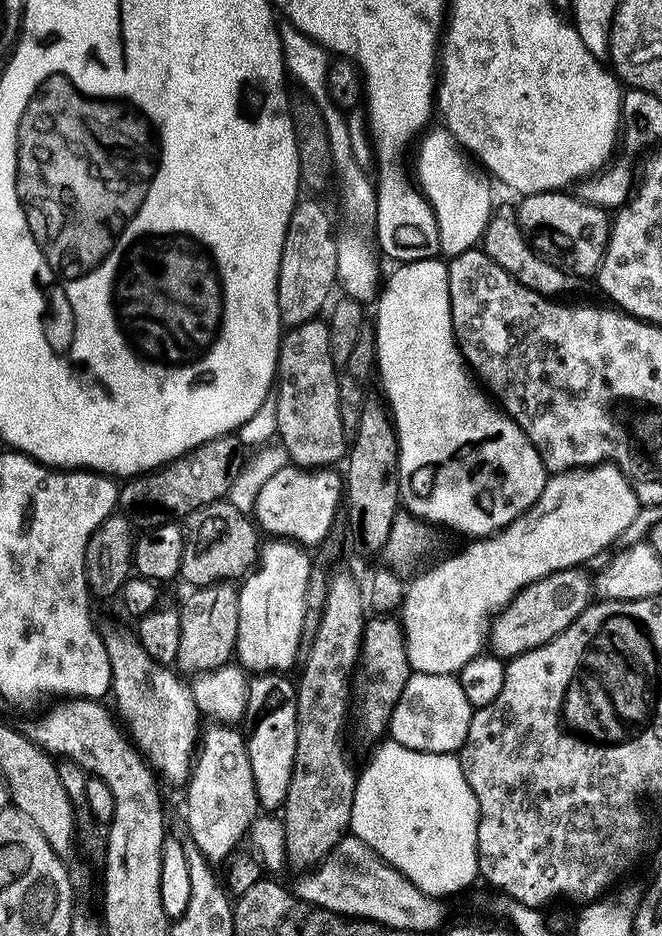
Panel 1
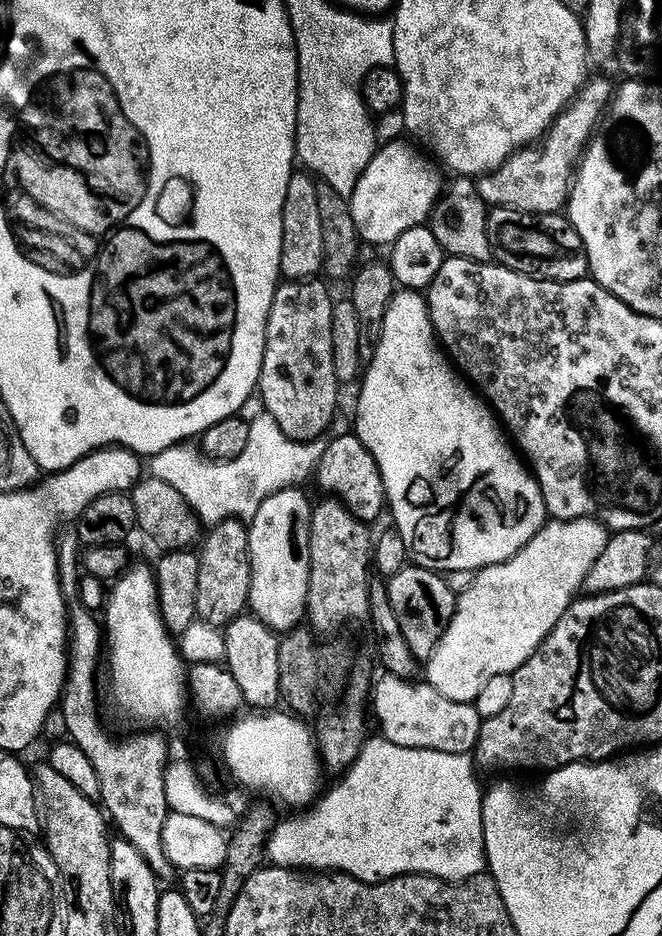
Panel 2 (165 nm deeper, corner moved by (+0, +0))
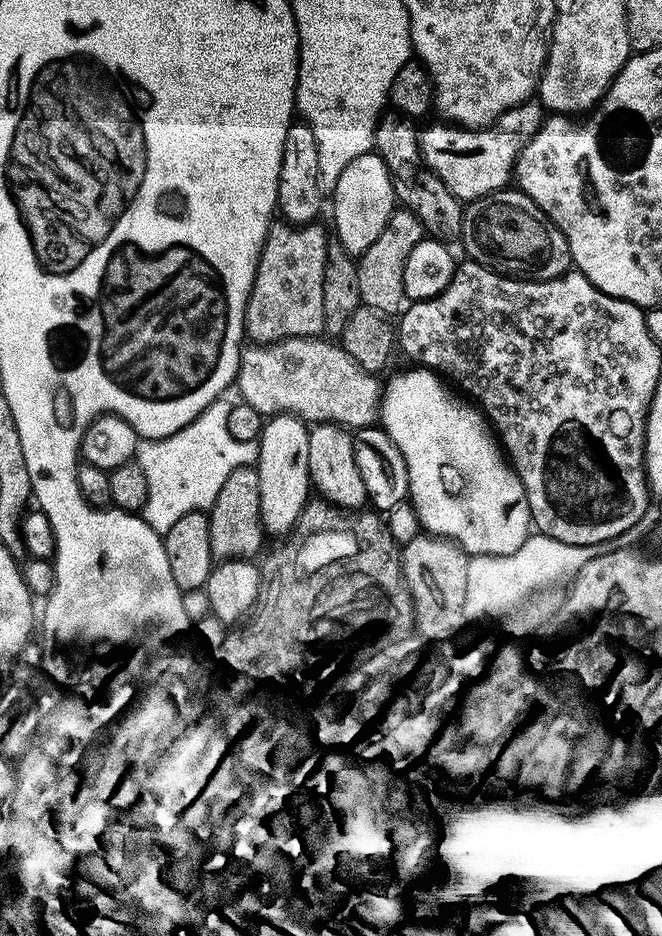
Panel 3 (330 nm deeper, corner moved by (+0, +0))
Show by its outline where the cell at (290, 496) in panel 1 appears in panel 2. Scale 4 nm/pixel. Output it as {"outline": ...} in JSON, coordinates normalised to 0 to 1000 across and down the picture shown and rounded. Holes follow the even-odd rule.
{"outline":[[[535,464],[508,466],[491,473],[489,483],[477,495],[474,513],[491,521],[491,527],[520,538],[541,556],[560,558],[559,556],[573,553],[574,546],[582,546],[583,531],[571,494],[565,494],[559,481],[553,481],[553,476],[547,476],[547,472]]]}

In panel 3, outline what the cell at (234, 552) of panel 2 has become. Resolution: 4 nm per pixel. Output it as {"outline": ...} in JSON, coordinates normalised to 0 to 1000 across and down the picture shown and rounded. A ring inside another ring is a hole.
{"outline":[[[385,499],[353,502],[353,506],[347,506],[341,515],[335,515],[335,524],[329,524],[329,532],[323,532],[313,549],[322,599],[387,596],[387,593],[394,593],[393,584],[397,583],[399,577],[402,578],[402,569],[396,558],[396,532]]]}

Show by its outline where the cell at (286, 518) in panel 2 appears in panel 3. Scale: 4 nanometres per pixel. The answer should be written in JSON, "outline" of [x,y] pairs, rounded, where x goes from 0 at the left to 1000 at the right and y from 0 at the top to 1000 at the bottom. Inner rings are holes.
{"outline":[[[418,442],[400,448],[399,457],[393,460],[393,484],[387,487],[384,499],[390,506],[390,521],[396,532],[396,558],[406,574],[434,574],[459,542],[468,537],[465,459],[467,454],[452,444]]]}

